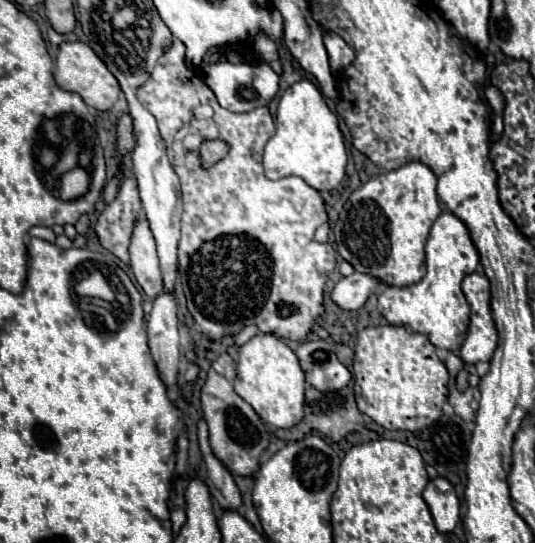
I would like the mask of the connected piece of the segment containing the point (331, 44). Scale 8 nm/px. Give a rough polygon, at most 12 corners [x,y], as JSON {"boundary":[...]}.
{"boundary":[[327,31],[325,49],[331,71],[339,75],[355,51],[337,33]]}

